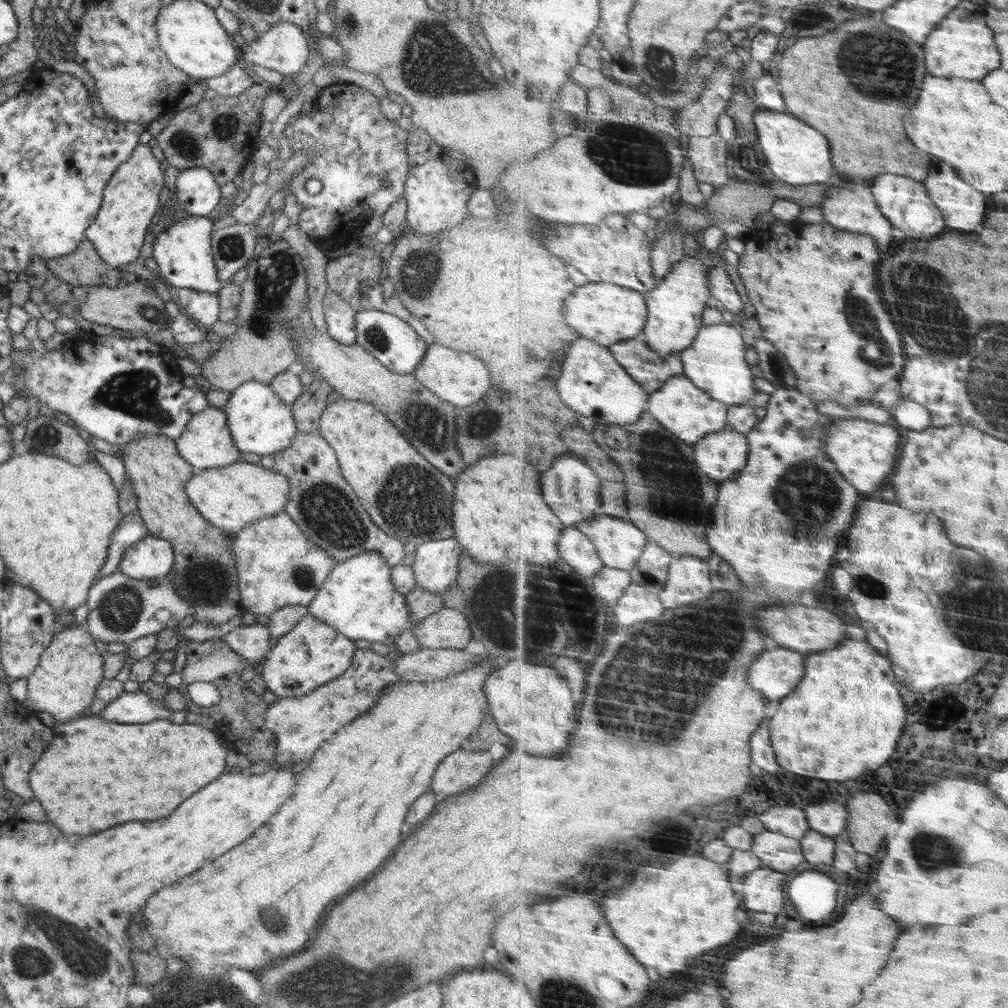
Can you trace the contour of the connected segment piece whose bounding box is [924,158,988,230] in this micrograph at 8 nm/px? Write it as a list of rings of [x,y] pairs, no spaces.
[[[934,158],[934,170],[924,181],[928,187],[930,196],[945,214],[948,226],[954,226],[958,230],[978,230],[986,216],[988,216],[988,200],[986,196],[976,190],[969,182],[961,177],[960,172],[954,166],[942,162],[942,158]]]

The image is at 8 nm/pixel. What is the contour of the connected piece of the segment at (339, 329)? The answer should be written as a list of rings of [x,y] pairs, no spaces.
[[[334,291],[324,295],[322,301],[327,322],[327,333],[342,344],[351,345],[356,340],[355,310]]]

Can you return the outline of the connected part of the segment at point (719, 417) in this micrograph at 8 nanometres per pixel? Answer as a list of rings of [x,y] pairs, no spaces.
[[[687,375],[672,378],[658,391],[651,395],[647,411],[651,412],[664,426],[674,431],[682,440],[695,445],[709,434],[723,431],[729,423],[731,406],[719,401],[698,386]]]

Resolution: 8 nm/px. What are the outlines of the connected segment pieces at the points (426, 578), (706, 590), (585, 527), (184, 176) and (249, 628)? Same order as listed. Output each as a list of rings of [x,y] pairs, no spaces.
[[[454,536],[430,540],[417,546],[411,565],[416,587],[442,594],[457,583],[459,576],[459,542]]]
[[[682,555],[674,558],[668,585],[660,595],[668,608],[682,608],[714,593],[709,559]]]
[[[599,515],[577,527],[593,540],[606,567],[634,570],[649,545],[646,532],[628,519]]]
[[[182,169],[175,185],[177,200],[185,214],[206,217],[218,204],[225,203],[221,187],[207,169]]]
[[[257,622],[239,625],[224,635],[223,640],[236,654],[251,663],[265,658],[272,647],[268,627]]]

